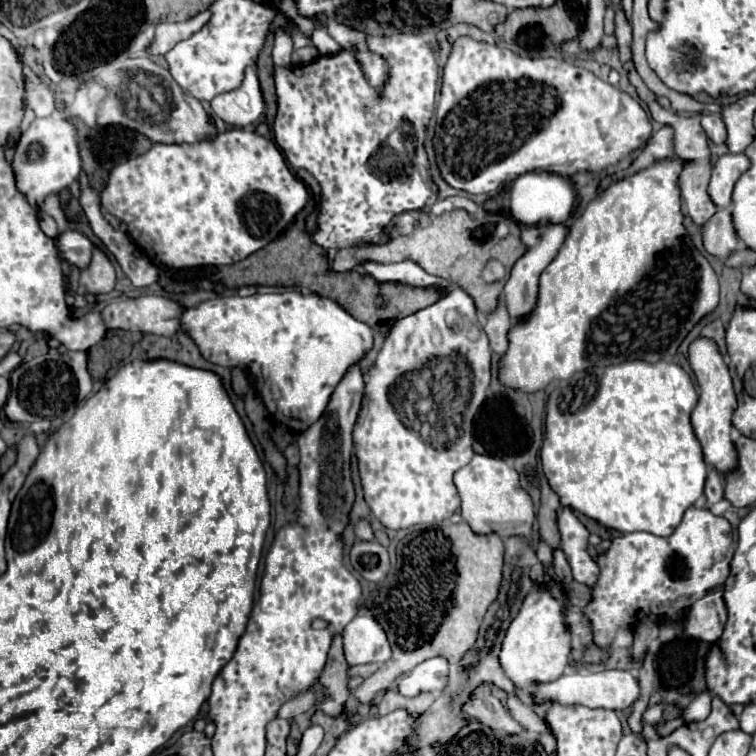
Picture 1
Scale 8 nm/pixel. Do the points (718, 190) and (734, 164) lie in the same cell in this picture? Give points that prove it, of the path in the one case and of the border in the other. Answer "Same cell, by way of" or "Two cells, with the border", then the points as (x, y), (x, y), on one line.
Same cell, by way of (725, 174)

